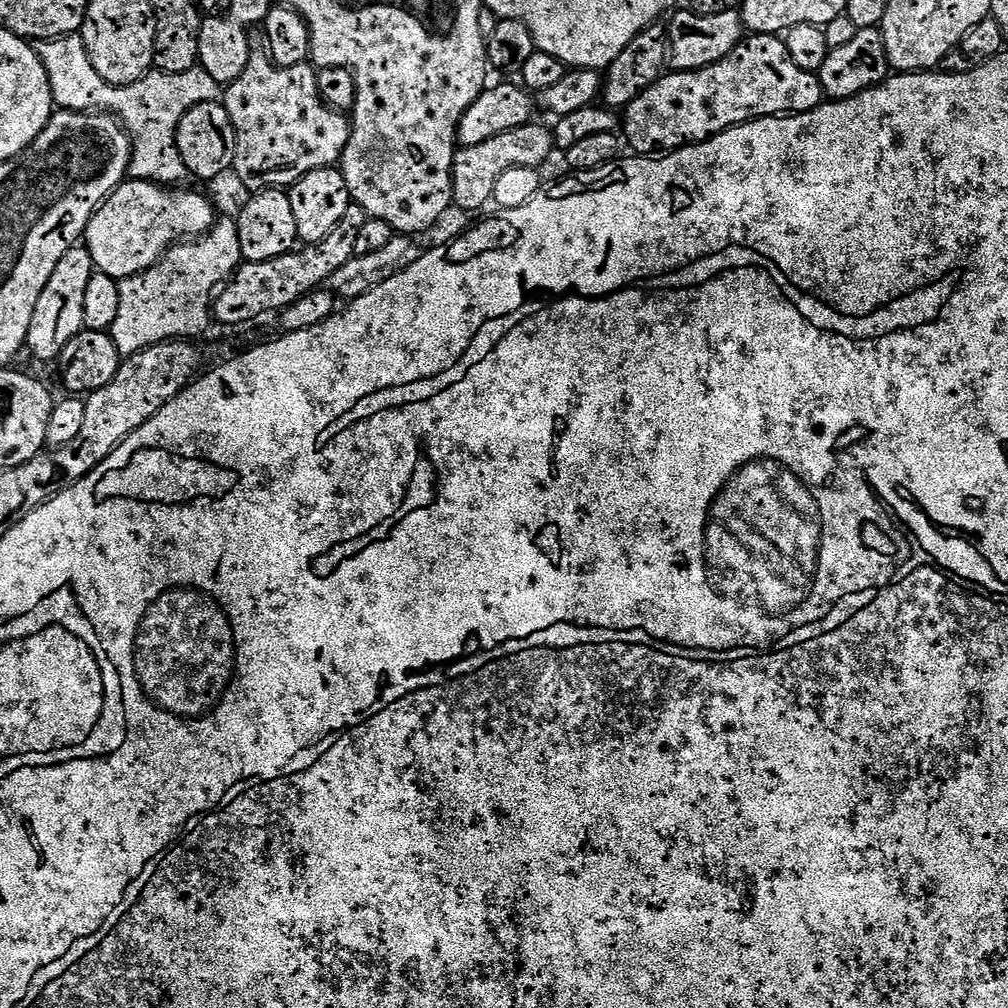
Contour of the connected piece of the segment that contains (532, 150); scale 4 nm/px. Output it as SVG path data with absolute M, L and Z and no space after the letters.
M539 122L523 124L514 130L508 130L490 138L486 142L467 145L457 155L456 165L452 167L452 194L454 197L455 207L460 208L480 208L484 203L489 203L494 194L494 186L498 186L498 178L506 174L506 170L511 168L535 168L543 169L543 164L551 158L552 152L556 148L556 138L551 127L543 128Z

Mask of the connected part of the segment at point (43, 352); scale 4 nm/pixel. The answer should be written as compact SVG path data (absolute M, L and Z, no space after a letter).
M77 246L64 255L62 262L52 268L50 282L42 290L38 302L30 313L32 325L28 331L31 346L37 348L36 356L40 360L57 359L78 333L85 331L84 307L86 306L86 286L94 274L94 263L87 247Z

